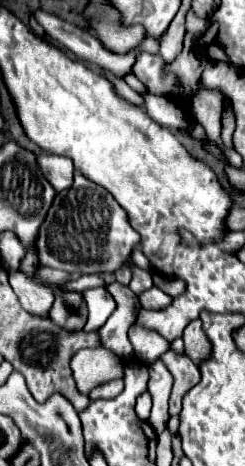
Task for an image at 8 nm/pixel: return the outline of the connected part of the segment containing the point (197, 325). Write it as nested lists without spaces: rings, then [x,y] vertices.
[[[193,320],[185,332],[183,332],[183,342],[186,354],[198,354],[200,363],[209,357],[211,352],[211,344],[205,338],[203,330],[201,330],[201,320]]]

